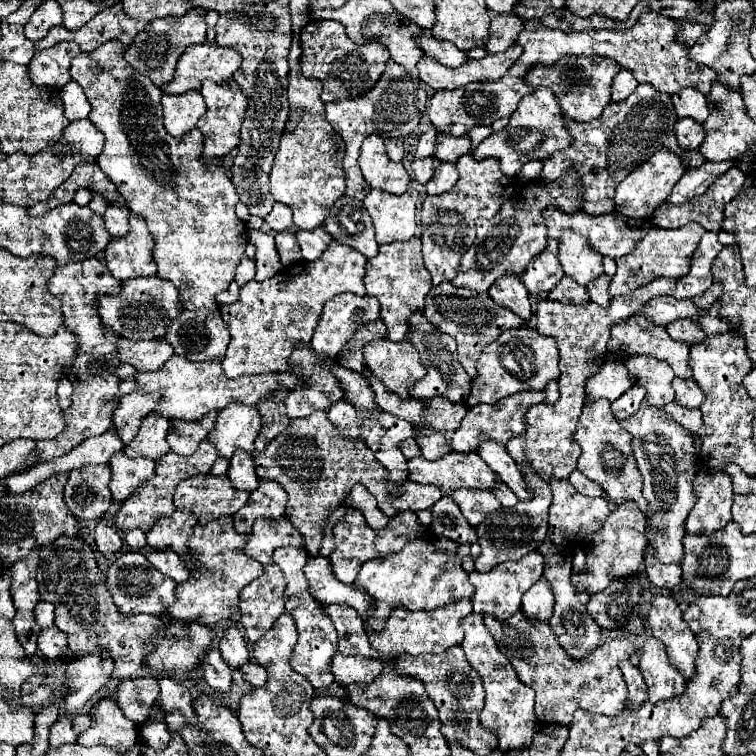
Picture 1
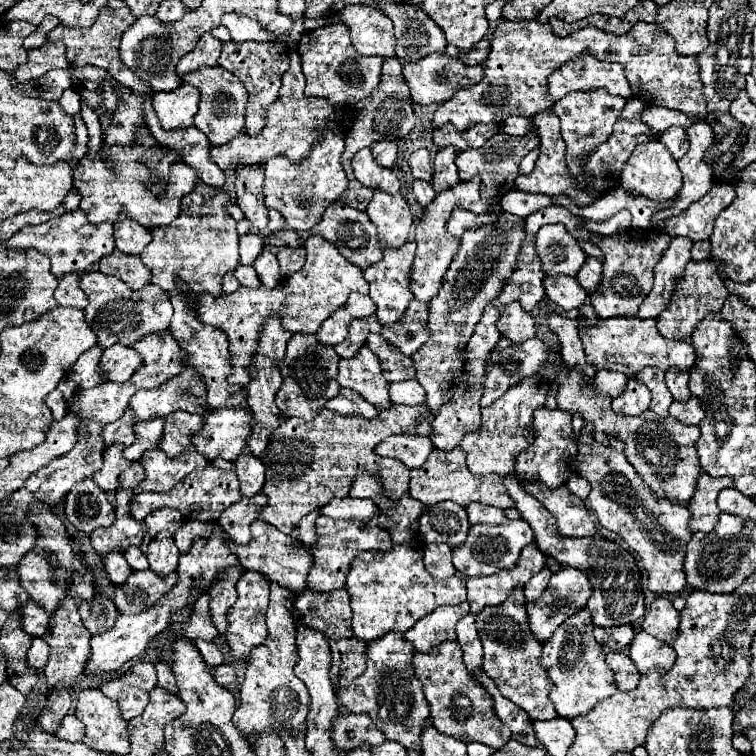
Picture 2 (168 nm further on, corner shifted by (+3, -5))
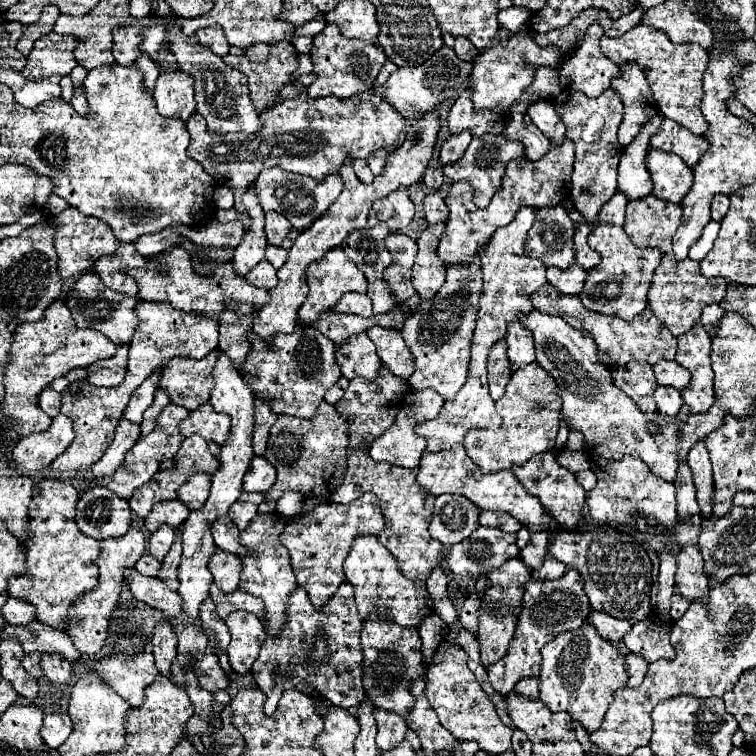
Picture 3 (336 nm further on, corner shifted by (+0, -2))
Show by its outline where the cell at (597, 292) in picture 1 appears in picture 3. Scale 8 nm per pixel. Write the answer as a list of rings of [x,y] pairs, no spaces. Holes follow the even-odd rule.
[[[575,223],[575,237],[573,237],[573,247],[575,247],[575,261],[583,269],[591,269],[601,261],[601,255],[593,251],[587,243],[587,235],[593,231],[591,223]]]

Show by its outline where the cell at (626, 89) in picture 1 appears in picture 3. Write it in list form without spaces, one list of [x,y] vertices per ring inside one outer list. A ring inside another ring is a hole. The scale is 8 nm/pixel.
[[[613,89],[603,91],[597,99],[589,99],[579,91],[563,91],[553,99],[553,105],[567,127],[567,137],[575,143],[575,169],[571,177],[571,201],[585,221],[595,223],[601,207],[617,191],[617,165],[623,155],[623,147],[617,141],[617,129],[623,119],[623,103]]]

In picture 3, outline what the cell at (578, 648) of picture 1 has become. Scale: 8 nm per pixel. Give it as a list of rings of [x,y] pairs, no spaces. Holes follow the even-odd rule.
[[[585,623],[579,631],[565,631],[557,635],[557,639],[549,641],[547,647],[541,649],[541,655],[539,699],[553,713],[567,711],[587,733],[593,733],[601,725],[615,691],[627,685],[629,675],[625,671],[625,655],[619,653],[613,643],[601,639],[589,623]]]

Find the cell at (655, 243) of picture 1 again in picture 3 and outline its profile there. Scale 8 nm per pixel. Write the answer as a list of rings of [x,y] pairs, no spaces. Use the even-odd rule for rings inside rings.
[[[603,223],[595,225],[593,233],[589,235],[589,245],[601,255],[601,263],[587,271],[583,291],[579,293],[581,303],[597,313],[603,315],[617,315],[625,321],[631,321],[647,307],[647,293],[651,287],[651,277],[655,267],[661,261],[659,249],[639,249],[631,243],[623,227]]]

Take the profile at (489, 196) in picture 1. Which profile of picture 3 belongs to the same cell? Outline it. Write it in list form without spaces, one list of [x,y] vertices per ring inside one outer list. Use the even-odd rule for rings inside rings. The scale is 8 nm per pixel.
[[[437,223],[427,227],[417,239],[419,253],[413,265],[413,287],[421,299],[431,299],[445,283],[445,265],[439,263],[437,257],[437,245],[443,231],[445,223]]]

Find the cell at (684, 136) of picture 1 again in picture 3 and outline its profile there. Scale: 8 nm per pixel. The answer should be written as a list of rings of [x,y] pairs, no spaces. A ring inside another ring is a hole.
[[[663,119],[659,131],[651,135],[649,149],[661,149],[679,155],[687,167],[695,167],[709,143],[703,135],[695,135],[671,119]]]

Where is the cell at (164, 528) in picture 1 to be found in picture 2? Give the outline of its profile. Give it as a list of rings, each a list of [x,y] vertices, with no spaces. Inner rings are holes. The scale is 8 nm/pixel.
[[[158,508],[152,514],[148,514],[148,518],[146,518],[148,534],[154,538],[160,530],[166,530],[166,528],[170,528],[172,524],[176,524],[180,520],[182,520],[182,514],[178,510],[174,510],[174,508]]]

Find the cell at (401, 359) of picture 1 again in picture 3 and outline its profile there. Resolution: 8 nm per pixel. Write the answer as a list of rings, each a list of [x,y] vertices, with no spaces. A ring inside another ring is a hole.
[[[369,327],[367,335],[373,339],[383,365],[387,365],[393,375],[409,379],[413,373],[413,355],[405,345],[401,333],[389,327]]]

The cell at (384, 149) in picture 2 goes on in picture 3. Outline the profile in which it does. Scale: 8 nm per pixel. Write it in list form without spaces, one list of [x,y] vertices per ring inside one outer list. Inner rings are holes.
[[[381,149],[381,151],[377,151],[375,155],[371,155],[371,157],[367,159],[367,163],[369,163],[373,175],[379,175],[379,173],[383,171],[383,167],[385,167],[385,157],[387,157],[387,151]]]

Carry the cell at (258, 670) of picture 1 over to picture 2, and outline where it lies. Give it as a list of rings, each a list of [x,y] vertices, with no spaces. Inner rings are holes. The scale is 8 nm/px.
[[[222,664],[222,666],[214,668],[214,670],[212,670],[212,676],[214,676],[214,680],[216,680],[220,686],[230,686],[230,684],[234,684],[236,678],[238,678],[236,670],[234,670],[230,664]]]

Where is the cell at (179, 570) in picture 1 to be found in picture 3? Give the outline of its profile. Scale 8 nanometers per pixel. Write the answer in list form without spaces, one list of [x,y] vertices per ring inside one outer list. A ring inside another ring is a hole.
[[[159,527],[159,531],[155,531],[155,533],[151,535],[147,551],[149,551],[155,559],[163,561],[165,555],[167,555],[167,551],[171,549],[173,541],[175,541],[175,533],[173,533],[173,529],[171,529],[171,527]]]

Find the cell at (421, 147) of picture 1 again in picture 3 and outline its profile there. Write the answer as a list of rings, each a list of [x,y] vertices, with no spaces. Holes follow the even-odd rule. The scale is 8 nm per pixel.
[[[429,167],[429,169],[425,171],[423,185],[429,187],[431,191],[437,191],[437,189],[441,187],[441,183],[443,183],[443,173],[441,173],[439,169],[435,169],[435,167]]]

